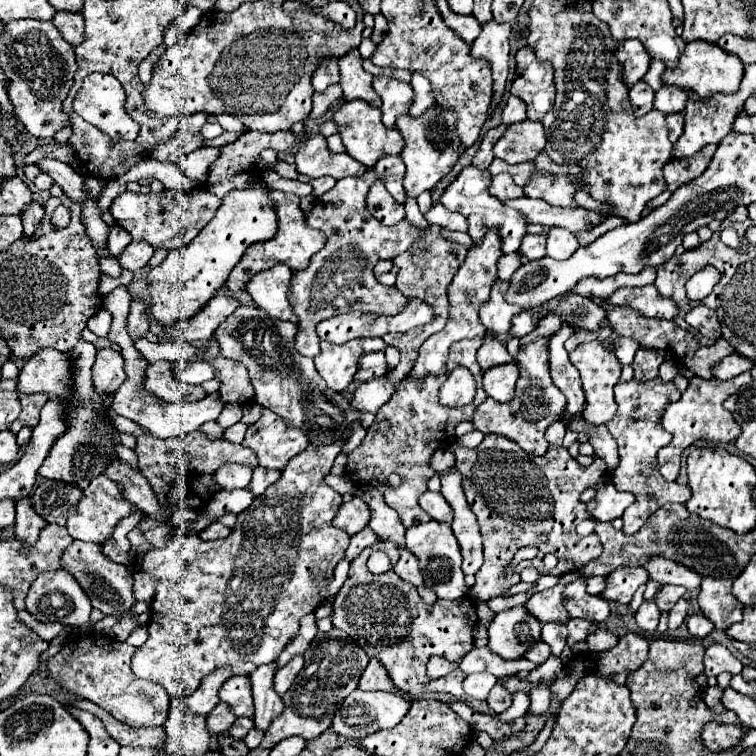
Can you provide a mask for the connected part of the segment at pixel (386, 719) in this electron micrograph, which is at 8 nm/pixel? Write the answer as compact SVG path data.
M354 690L340 706L338 714L334 716L332 720L332 730L346 738L346 740L360 740L376 730L382 730L382 728L394 728L402 718L404 714L408 712L410 708L410 702L394 692L362 692L362 690Z

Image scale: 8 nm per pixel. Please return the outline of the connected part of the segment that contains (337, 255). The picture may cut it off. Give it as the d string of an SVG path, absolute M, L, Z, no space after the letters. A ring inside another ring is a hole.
M398 154L386 156L364 176L338 180L330 192L316 198L312 210L306 214L306 224L310 228L322 230L328 242L318 254L314 254L314 258L310 258L308 268L296 270L290 280L290 288L288 288L290 306L298 318L298 332L296 332L294 348L300 354L320 352L320 346L318 346L320 338L316 334L316 324L326 318L332 318L350 310L394 316L404 308L406 296L395 286L380 284L374 278L372 268L380 260L392 260L398 254L406 252L414 242L418 242L422 230L414 228L406 220L402 220L396 226L382 226L376 218L368 214L366 204L364 204L368 186L378 178L376 174L404 174L404 172L406 168Z

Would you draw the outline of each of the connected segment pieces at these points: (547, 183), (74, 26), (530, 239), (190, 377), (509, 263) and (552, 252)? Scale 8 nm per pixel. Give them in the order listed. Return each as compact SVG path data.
M534 174L534 178L524 186L528 198L542 198L552 206L576 208L574 192L578 188L572 184L572 176L552 176L552 174Z
M56 12L52 24L62 32L64 40L72 46L84 40L84 16L82 12Z
M546 232L542 234L526 234L522 246L518 250L528 260L538 260L546 256Z
M196 360L188 368L176 370L174 374L184 384L202 384L204 380L212 378L212 364L206 360Z
M518 252L504 254L498 260L498 278L502 278L504 282L508 282L512 278L512 274L518 270L518 266L522 266L522 256Z
M560 226L548 228L548 256L554 260L566 260L578 250L578 240L570 230L562 230Z

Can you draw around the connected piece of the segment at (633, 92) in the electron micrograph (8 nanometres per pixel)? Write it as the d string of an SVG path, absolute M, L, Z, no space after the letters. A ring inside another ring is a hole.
M636 82L632 88L630 88L630 102L632 102L632 108L634 108L634 114L636 116L644 116L646 112L652 110L652 102L654 102L654 90L644 82Z

